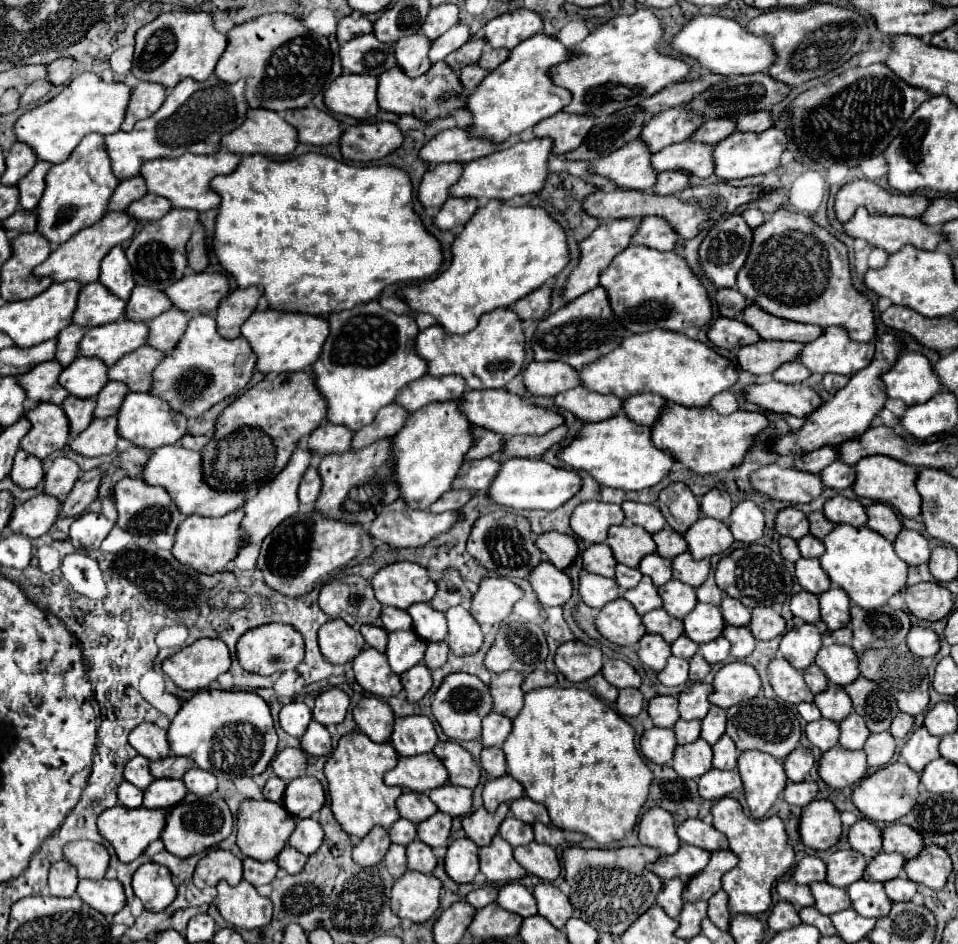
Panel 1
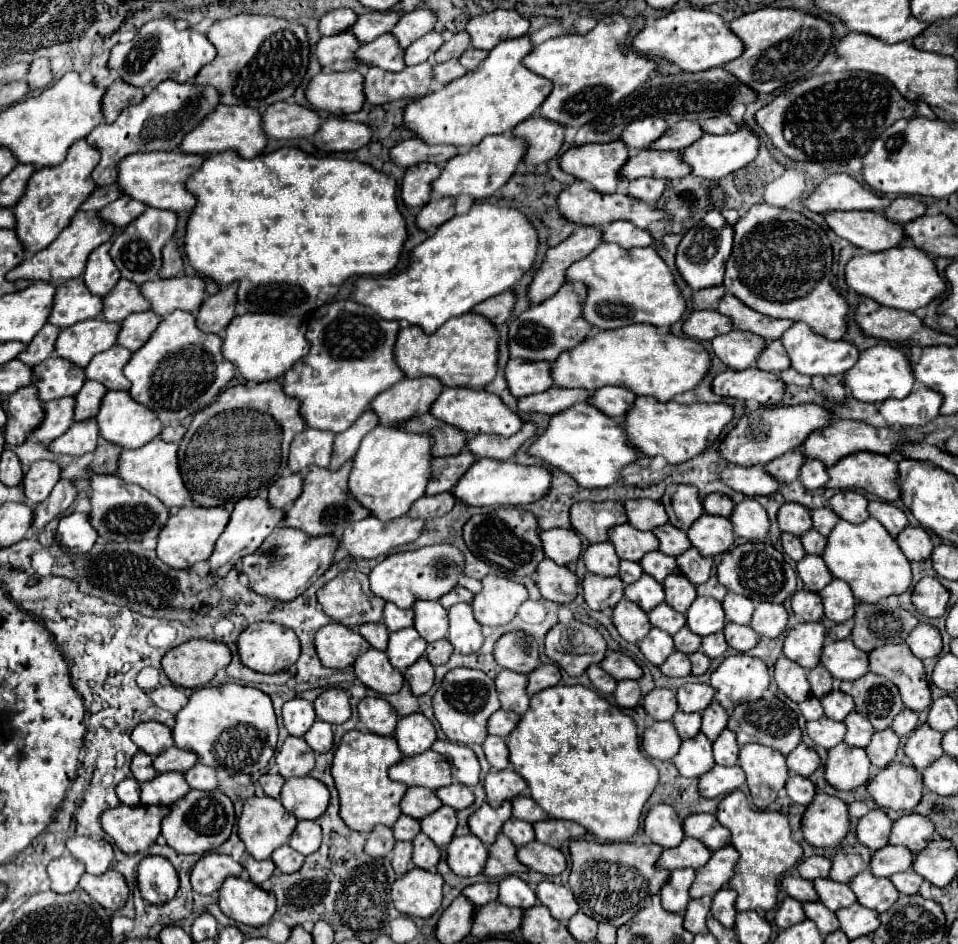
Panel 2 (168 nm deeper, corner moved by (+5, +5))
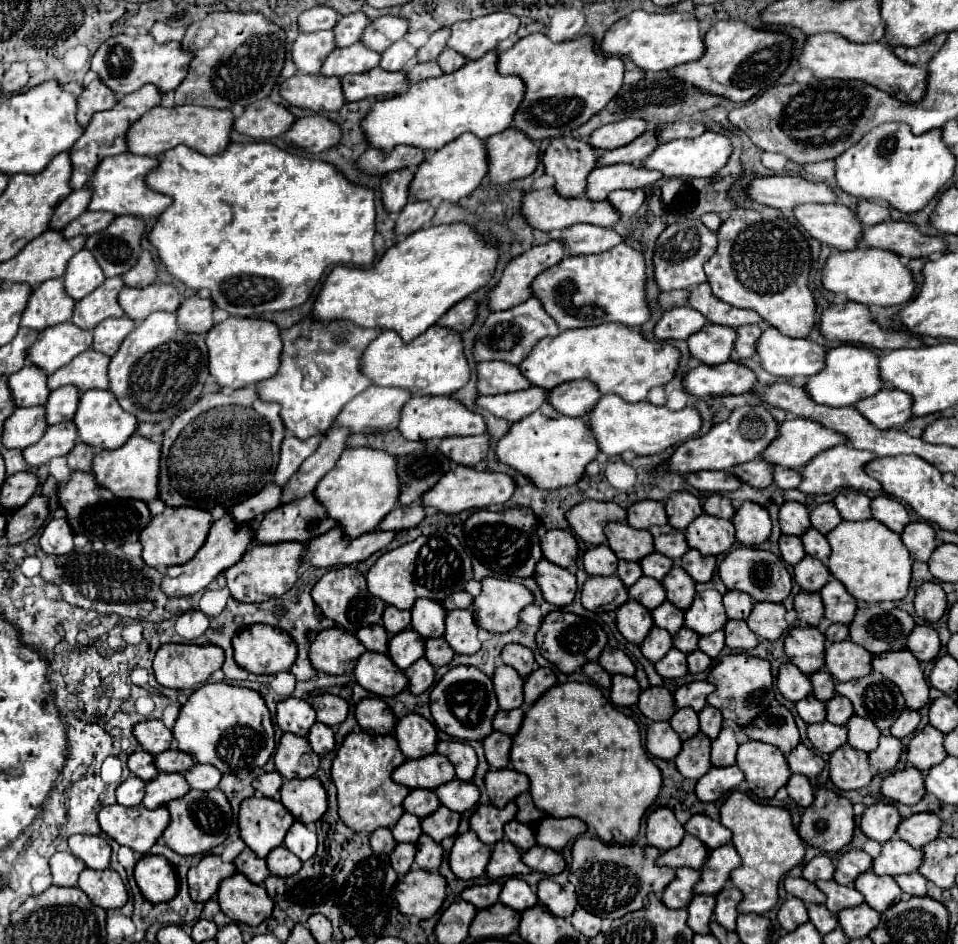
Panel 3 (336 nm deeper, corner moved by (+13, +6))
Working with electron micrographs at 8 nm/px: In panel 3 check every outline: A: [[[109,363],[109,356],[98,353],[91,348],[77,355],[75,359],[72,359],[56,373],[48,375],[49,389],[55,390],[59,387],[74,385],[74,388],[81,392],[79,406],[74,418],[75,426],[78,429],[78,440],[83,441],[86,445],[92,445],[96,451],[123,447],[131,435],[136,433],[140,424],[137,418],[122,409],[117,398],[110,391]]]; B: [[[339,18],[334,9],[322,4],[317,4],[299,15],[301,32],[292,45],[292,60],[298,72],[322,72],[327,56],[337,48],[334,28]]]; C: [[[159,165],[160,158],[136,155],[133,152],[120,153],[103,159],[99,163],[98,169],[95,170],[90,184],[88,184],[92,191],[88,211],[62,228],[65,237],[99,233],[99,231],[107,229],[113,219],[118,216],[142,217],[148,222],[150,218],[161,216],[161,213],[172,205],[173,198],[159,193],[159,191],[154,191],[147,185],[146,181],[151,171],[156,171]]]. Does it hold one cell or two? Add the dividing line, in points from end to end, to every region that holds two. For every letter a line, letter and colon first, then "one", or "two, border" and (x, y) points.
A: two, border (109, 389), (91, 388), (81, 394)
B: two, border (333, 30), (317, 31), (301, 31)
C: two, border (88, 210), (107, 210), (117, 216)

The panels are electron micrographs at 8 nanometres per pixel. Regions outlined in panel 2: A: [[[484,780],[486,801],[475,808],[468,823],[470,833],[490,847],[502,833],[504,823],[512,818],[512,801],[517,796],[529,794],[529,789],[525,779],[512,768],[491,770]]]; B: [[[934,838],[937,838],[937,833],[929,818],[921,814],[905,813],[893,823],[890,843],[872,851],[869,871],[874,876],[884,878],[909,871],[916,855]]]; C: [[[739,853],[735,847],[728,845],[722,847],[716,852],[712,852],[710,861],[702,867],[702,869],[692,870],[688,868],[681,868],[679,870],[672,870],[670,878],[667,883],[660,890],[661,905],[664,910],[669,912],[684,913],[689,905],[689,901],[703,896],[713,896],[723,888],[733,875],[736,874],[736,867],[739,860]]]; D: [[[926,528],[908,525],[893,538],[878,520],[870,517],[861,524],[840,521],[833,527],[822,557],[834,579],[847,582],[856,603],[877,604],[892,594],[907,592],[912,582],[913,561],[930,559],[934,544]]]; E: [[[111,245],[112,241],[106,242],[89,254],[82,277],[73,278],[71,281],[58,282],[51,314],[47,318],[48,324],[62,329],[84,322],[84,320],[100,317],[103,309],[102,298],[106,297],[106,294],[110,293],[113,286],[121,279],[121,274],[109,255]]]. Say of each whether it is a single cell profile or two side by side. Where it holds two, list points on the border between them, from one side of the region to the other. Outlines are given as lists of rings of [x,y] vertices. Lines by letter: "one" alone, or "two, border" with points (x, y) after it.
A: two, border (486, 800), (492, 807), (497, 807), (505, 800), (511, 801)
B: two, border (889, 843), (905, 845), (916, 854)
C: two, border (696, 871), (688, 889), (691, 899)
D: two, border (896, 538), (902, 553), (910, 563)
E: two, border (82, 277), (86, 287), (101, 298)

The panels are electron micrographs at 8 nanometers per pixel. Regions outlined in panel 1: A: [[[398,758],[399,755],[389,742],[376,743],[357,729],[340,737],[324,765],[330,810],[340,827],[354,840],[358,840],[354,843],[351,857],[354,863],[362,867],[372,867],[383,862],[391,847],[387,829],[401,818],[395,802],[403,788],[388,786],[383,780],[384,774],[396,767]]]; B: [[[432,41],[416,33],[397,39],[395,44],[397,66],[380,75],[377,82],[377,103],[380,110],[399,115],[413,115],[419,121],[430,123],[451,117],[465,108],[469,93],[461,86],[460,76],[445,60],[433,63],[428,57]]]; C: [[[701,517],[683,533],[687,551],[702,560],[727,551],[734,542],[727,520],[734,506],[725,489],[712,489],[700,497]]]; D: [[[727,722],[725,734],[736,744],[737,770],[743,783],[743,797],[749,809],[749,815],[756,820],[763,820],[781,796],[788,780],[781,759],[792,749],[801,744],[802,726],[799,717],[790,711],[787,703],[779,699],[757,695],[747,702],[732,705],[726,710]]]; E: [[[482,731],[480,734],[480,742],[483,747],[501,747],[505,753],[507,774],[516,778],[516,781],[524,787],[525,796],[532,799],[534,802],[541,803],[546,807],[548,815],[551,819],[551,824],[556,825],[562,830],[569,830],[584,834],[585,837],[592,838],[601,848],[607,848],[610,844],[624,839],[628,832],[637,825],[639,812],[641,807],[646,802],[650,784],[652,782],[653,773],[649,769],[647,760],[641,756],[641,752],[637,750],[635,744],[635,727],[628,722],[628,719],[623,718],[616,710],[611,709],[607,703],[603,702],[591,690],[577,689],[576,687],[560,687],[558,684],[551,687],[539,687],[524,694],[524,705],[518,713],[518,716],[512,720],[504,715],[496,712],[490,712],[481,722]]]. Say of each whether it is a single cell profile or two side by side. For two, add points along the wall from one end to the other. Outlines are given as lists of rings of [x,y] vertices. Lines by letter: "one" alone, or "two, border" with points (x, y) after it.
A: two, border (386, 829), (383, 826), (375, 825), (365, 835), (357, 839)
B: two, border (433, 63), (427, 70), (417, 76), (410, 76), (397, 66)
C: two, border (701, 516), (710, 516), (726, 522)
D: two, border (738, 753), (743, 750), (755, 749), (768, 752), (780, 760)
E: two, border (511, 720), (511, 730), (501, 746)

